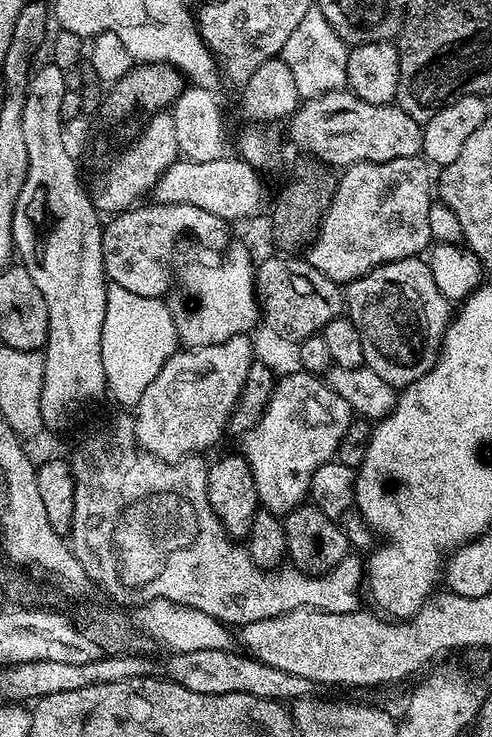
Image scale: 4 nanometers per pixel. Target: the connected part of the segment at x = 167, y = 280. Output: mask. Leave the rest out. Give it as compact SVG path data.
M148 202L141 206L133 206L126 212L117 212L112 220L102 228L102 262L105 277L111 283L122 286L122 290L131 290L133 294L142 294L142 298L164 298L169 295L174 284L174 268L172 272L172 251L176 248L180 236L193 236L200 244L208 248L223 249L229 243L229 221L218 218L218 214L210 214L206 210L198 210L198 206L185 204L158 204Z

